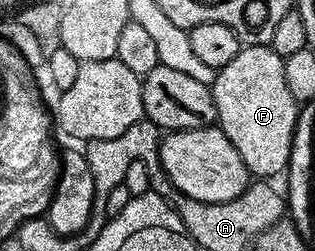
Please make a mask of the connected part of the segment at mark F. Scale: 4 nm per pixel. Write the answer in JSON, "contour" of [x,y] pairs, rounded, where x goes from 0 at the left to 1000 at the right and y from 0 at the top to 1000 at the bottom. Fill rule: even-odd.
{"contour":[[[778,179],[679,299],[689,303],[670,315],[670,359],[689,438],[686,502],[759,594],[759,625],[771,625],[794,701],[889,701],[914,657],[949,438],[911,347],[902,231],[854,179]]]}

